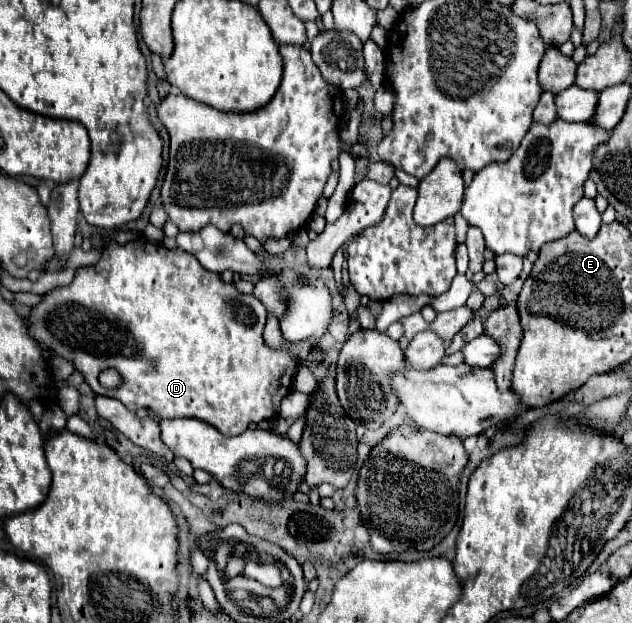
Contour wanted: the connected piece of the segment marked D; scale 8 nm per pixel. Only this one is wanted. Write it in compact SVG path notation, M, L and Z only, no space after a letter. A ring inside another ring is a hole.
M138 238L138 240L134 240L134 242L126 244L126 246L120 246L116 242L108 244L106 250L102 252L102 258L100 258L98 264L88 266L88 268L80 268L70 286L50 290L44 296L44 300L32 310L32 316L28 320L30 334L44 348L52 350L56 356L62 356L62 358L70 360L74 364L74 368L84 376L84 380L90 384L90 388L96 394L120 400L130 412L138 412L140 408L150 408L160 418L192 416L192 418L198 418L198 420L214 426L224 436L238 436L238 434L246 432L250 422L258 424L262 420L278 418L280 402L292 390L292 380L294 380L294 376L298 372L298 362L296 362L296 358L292 354L266 346L266 342L262 338L264 324L266 324L266 308L262 306L262 302L258 302L258 298L254 298L252 294L246 296L246 294L238 292L234 288L234 284L224 284L218 274L210 274L210 270L202 270L202 266L198 266L198 260L192 254L186 254L186 252L182 252L178 248L176 250L168 250L162 244L154 244L154 242L150 242L146 238ZM106 368L118 370L118 374L122 378L122 384L118 388L114 388L114 390L108 390L108 388L104 388L98 382L98 374L102 370L106 370Z

